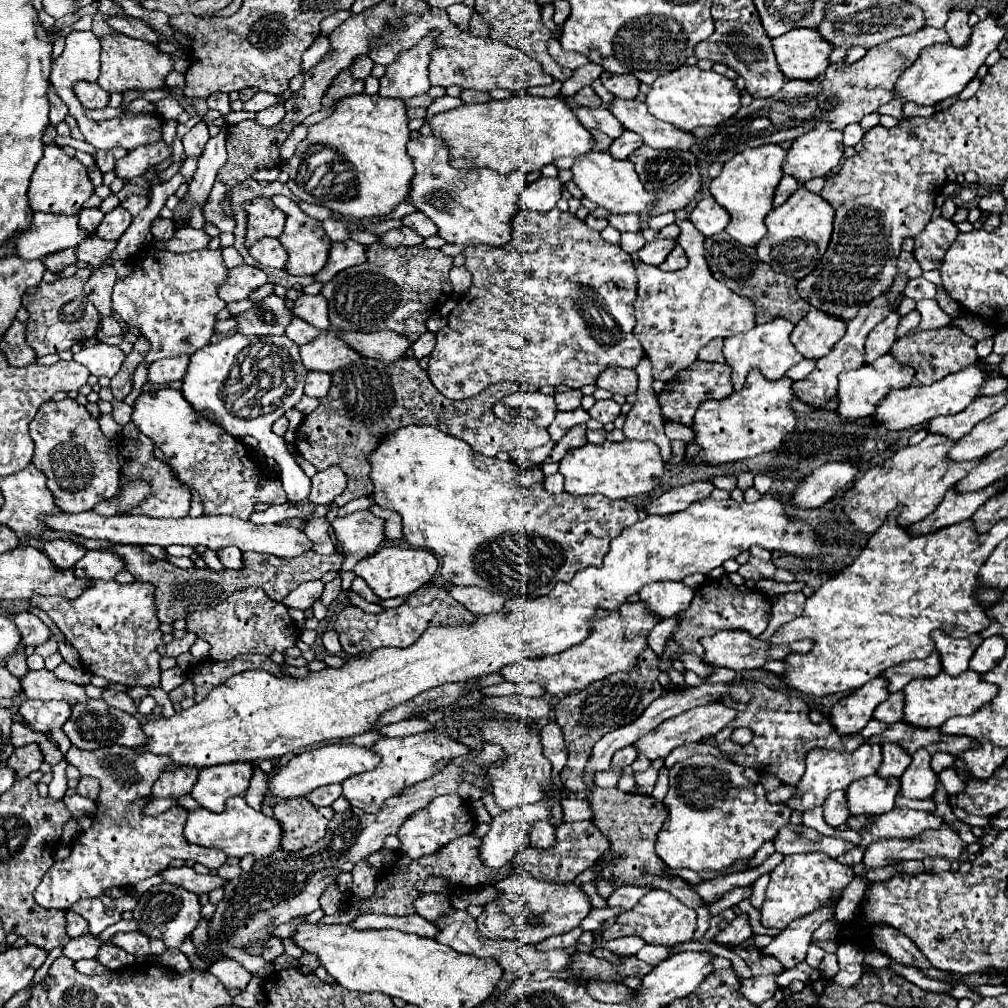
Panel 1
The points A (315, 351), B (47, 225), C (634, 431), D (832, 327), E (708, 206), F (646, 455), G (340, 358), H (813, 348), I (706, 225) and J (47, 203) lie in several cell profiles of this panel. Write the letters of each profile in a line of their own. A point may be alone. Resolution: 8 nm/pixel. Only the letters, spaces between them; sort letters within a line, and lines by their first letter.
A G
B
C
D H
E I
F
J

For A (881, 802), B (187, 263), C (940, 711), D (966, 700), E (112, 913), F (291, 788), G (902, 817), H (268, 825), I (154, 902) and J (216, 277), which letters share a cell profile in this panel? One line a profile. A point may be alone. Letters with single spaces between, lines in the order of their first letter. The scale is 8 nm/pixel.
A
B J
C D
E
F
G
H
I

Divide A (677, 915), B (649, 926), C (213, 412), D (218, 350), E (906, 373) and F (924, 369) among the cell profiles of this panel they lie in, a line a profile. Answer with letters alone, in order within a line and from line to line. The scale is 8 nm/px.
A B
C D
E
F

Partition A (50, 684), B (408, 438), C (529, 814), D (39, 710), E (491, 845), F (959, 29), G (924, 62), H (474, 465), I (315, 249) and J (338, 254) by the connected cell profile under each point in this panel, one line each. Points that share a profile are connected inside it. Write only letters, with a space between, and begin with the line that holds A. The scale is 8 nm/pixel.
A
B H
C E
D
F
G
I
J

